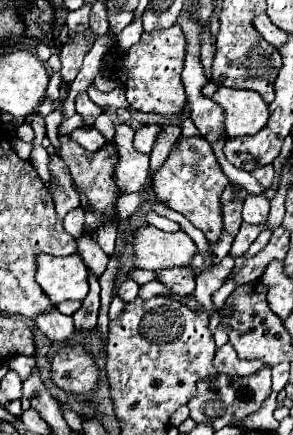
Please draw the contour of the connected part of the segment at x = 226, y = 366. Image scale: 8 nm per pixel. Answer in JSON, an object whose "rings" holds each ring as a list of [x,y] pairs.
{"rings":[[[225,343],[221,349],[217,349],[213,365],[219,373],[225,375],[237,375],[237,377],[247,377],[253,375],[255,371],[259,371],[263,367],[261,361],[243,361],[237,357],[237,353],[233,351],[231,343]]]}

